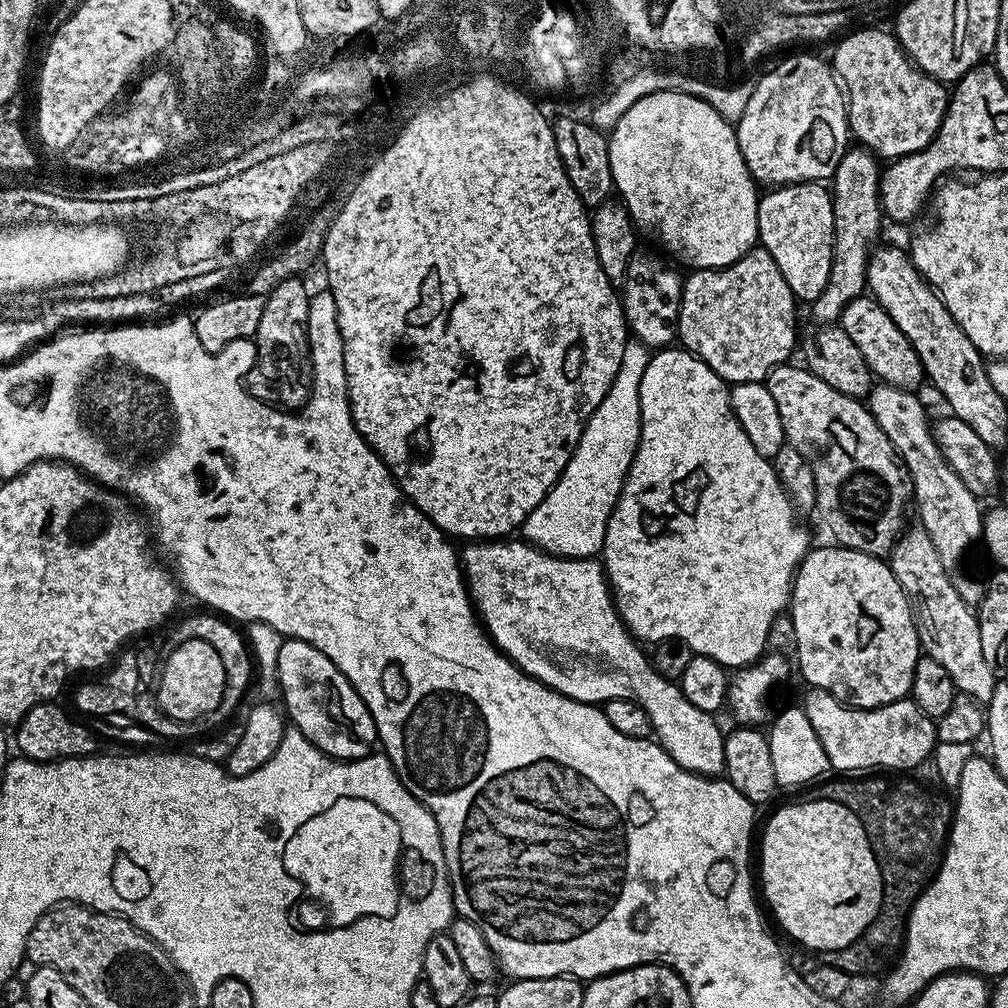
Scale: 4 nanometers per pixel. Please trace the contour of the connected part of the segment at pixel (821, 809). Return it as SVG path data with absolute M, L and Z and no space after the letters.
M805 799L804 804L788 804L785 808L780 808L768 820L768 825L764 828L764 833L760 836L760 872L758 868L758 880L764 883L764 896L768 899L768 904L772 907L772 912L776 915L778 923L784 927L784 932L792 940L797 940L800 944L805 944L808 948L813 948L817 954L826 952L838 952L841 948L850 946L858 937L868 929L870 922L878 914L882 906L882 874L878 870L878 862L874 858L874 850L868 841L866 830L862 822L846 806L838 802L829 800L809 800Z

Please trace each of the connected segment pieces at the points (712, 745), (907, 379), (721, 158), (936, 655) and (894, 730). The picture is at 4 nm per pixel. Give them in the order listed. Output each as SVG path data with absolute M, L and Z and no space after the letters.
M492 538L487 542L468 542L468 544L459 553L460 562L464 570L464 579L467 583L469 593L472 597L472 603L475 611L478 613L478 619L484 626L485 632L492 637L492 643L511 658L516 665L528 676L533 676L538 682L542 682L548 688L553 688L556 692L561 692L566 698L577 700L583 704L603 705L605 700L633 700L642 710L646 710L646 718L650 718L650 726L654 733L654 739L660 747L678 762L686 770L690 770L699 776L719 777L724 771L724 738L725 733L720 732L716 725L717 717L706 710L698 710L698 706L693 706L682 694L679 683L674 680L667 680L661 672L657 672L652 666L651 659L643 652L641 645L637 643L631 632L620 623L620 616L616 613L616 602L612 599L612 590L608 587L608 577L604 574L604 565L599 559L564 559L558 556L552 556L550 553L540 551L535 545L517 538L512 540L508 538Z
M871 295L854 298L854 302L850 302L840 315L838 324L846 330L846 334L850 334L854 346L862 350L862 358L866 358L866 366L877 381L904 388L907 392L916 392L919 384L925 383L924 368L920 365L914 346L910 346L906 334L902 334L898 326L894 326L886 310L877 300L873 300Z
M667 91L634 102L610 129L608 153L612 183L618 196L620 192L619 199L627 208L635 231L668 248L667 255L673 261L681 260L692 270L725 268L757 247L758 185L742 158L735 127L703 98Z
M919 526L909 527L906 534L901 535L890 553L890 567L896 576L896 581L902 586L908 603L912 606L912 619L916 622L916 633L920 639L920 647L934 662L946 666L946 674L954 682L958 692L970 694L978 703L987 706L994 694L998 683L993 665L986 662L982 654L982 638L978 635L978 616L975 611L962 598L958 598L958 590L950 582L946 570L942 566L942 558L938 558L938 550L934 550L934 542L924 533Z
M809 687L808 693L804 696L802 701L802 707L806 718L808 719L808 725L814 730L814 734L818 738L818 742L822 742L822 750L826 750L826 758L828 759L829 769L835 770L840 774L864 774L869 770L884 770L880 768L916 768L920 763L927 761L931 757L932 749L936 747L938 741L936 739L936 725L933 717L927 716L920 707L915 704L912 699L905 698L903 700L895 700L889 704L883 704L877 708L854 708L850 704L844 703L842 700L835 700L826 690L821 688Z

